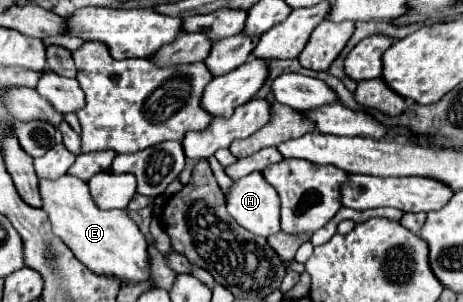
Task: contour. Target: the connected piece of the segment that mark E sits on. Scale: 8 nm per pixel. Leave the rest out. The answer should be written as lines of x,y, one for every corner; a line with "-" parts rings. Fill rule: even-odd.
62,176
58,180
40,180
40,194
44,202
44,210
50,216
52,232
60,236
74,256
88,266
94,274
116,278
120,286
138,284
138,282
154,282
150,274
150,258
148,258
148,240
136,226
136,222
126,214
126,210
100,210
96,208
88,184
74,178

